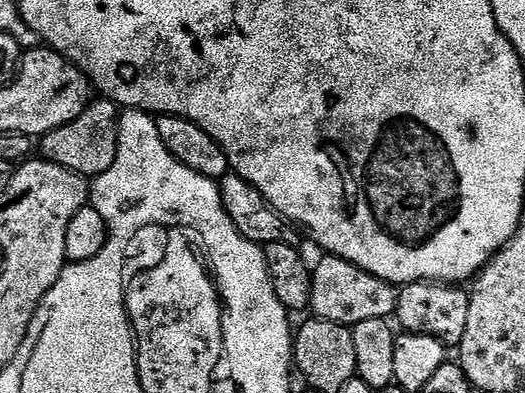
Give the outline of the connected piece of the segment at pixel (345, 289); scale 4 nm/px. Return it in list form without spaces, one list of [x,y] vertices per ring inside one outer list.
[[[322,256],[318,263],[313,263],[310,301],[313,317],[352,328],[360,324],[360,320],[389,319],[396,308],[397,299],[398,290],[391,283],[364,272],[348,260]]]

